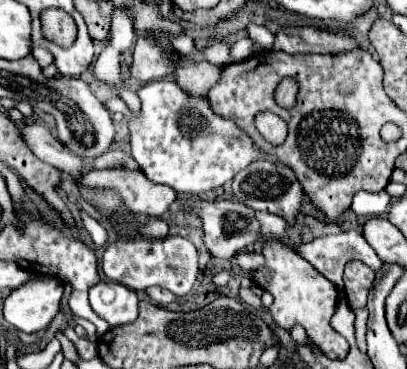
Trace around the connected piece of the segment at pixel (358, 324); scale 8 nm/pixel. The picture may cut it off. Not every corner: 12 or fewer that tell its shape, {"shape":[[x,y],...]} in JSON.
{"shape":[[367,309],[355,311],[357,346],[366,352]]}

